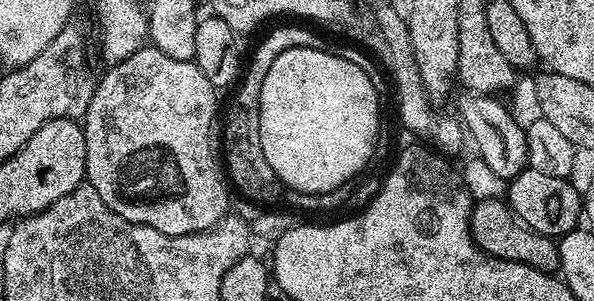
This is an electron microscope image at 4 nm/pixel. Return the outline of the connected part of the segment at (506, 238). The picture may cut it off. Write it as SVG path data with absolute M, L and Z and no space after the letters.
M505 199L477 201L470 209L470 233L487 256L495 256L508 262L520 262L547 274L557 273L560 269L558 240L532 230L532 226L528 226L510 209Z

